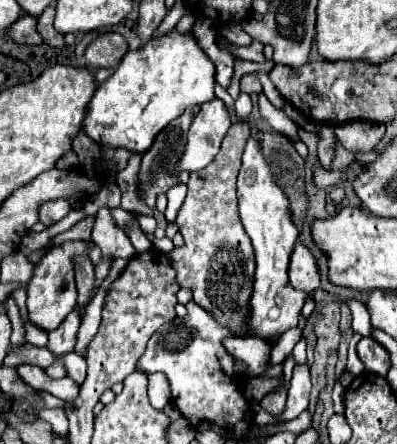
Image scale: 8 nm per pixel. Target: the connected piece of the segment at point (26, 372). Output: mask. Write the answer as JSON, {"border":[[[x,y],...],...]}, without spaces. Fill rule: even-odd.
{"border":[[[22,364],[22,366],[18,368],[18,374],[20,374],[20,378],[22,378],[26,384],[50,384],[50,378],[46,376],[46,372],[44,372],[40,366]]]}

